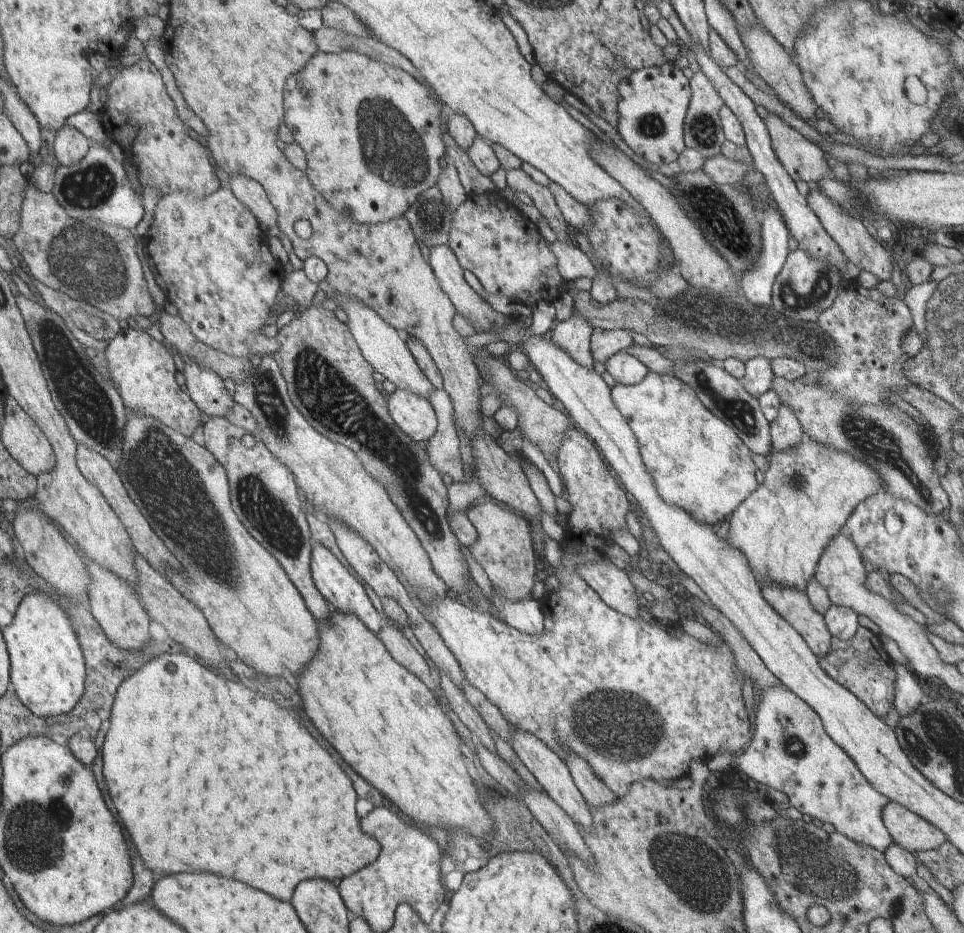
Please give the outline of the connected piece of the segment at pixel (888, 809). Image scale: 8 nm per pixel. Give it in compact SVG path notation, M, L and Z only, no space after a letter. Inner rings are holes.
M893 801L883 809L882 819L893 842L916 854L939 848L947 842L942 830Z

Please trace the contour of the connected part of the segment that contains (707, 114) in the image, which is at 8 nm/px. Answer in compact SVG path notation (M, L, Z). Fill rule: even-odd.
M701 71L690 78L693 99L685 121L686 147L696 150L706 160L721 155L722 143L728 139L720 111L725 101L716 86Z

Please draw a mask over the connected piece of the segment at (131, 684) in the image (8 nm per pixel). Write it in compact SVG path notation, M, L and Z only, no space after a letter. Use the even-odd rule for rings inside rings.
M190 653L160 654L149 663L145 663L118 688L117 700L113 703L112 716L109 721L106 740L102 744L102 768L108 784L108 792L118 810L122 824L132 836L134 846L138 848L140 858L150 870L160 870L166 874L174 872L192 872L206 870L212 874L220 874L226 878L242 880L254 888L270 892L278 896L278 900L290 900L298 882L308 878L326 878L338 882L343 878L360 871L368 864L374 863L381 855L381 845L376 838L365 834L360 828L360 820L356 816L356 792L350 778L344 774L340 764L324 750L310 732L300 726L294 716L280 704L276 704L268 696L260 696L252 692L248 686L226 680L219 676L213 668L206 668L196 662Z

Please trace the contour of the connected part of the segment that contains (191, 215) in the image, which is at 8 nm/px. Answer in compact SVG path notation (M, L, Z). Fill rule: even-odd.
M221 188L208 197L197 197L189 191L164 195L156 204L152 224L143 238L146 265L154 274L156 283L162 285L160 289L166 290L168 298L176 304L178 315L191 334L201 344L238 358L260 359L280 349L275 338L267 338L262 332L262 326L267 324L266 316L274 306L284 280L283 265L270 254L262 238L263 231L244 202L238 201L230 188Z

